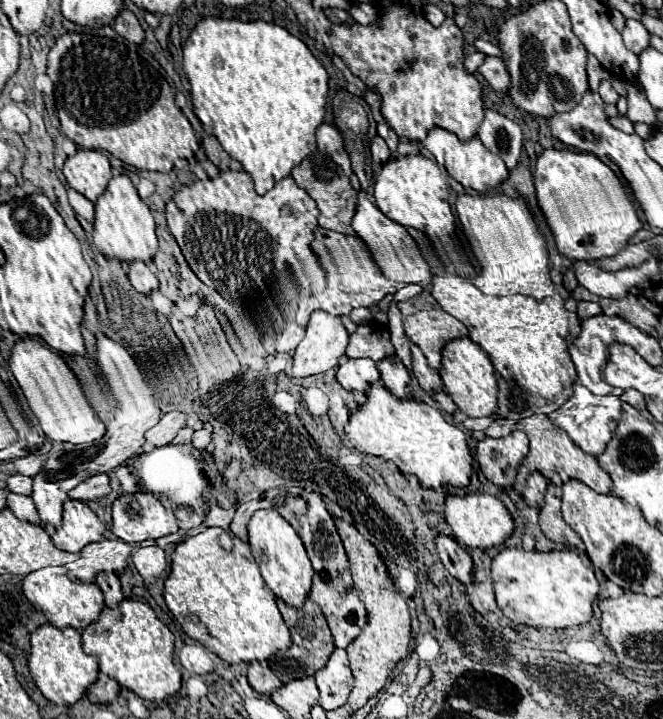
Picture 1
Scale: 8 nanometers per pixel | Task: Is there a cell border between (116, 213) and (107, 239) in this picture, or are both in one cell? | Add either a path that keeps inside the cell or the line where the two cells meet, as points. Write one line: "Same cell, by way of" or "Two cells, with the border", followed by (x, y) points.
Same cell, by way of (110, 239)

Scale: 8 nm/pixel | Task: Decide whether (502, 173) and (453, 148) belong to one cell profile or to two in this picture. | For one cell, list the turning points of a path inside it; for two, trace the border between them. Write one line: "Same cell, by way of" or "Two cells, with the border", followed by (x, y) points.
Same cell, by way of (472, 169)

